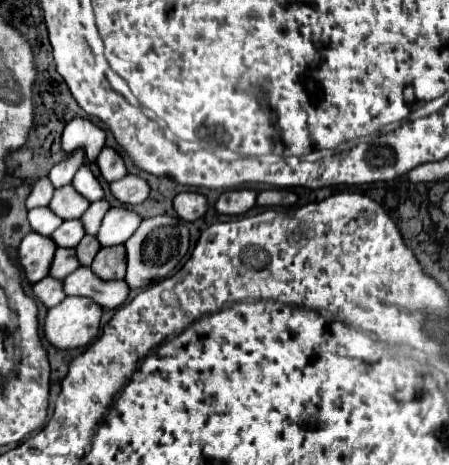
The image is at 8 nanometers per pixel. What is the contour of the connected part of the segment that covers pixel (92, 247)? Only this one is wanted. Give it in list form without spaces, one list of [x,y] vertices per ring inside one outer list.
[[[84,235],[84,239],[76,247],[76,253],[78,253],[78,259],[82,265],[90,265],[98,251],[100,251],[100,245],[94,235]]]

